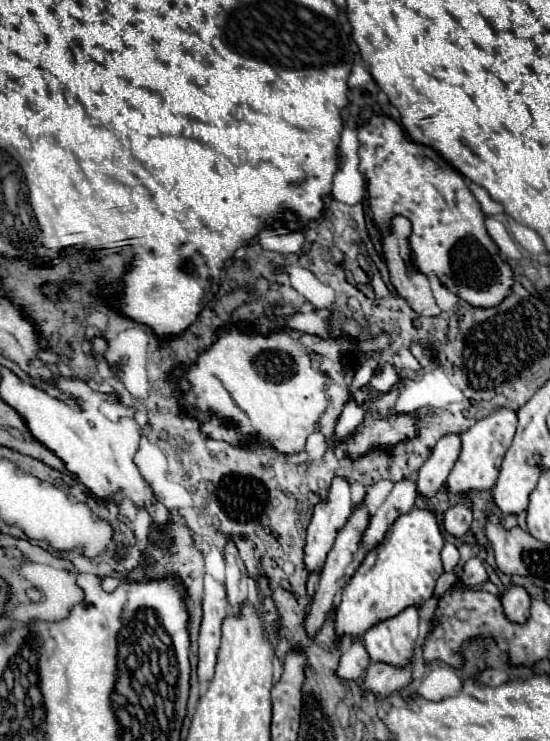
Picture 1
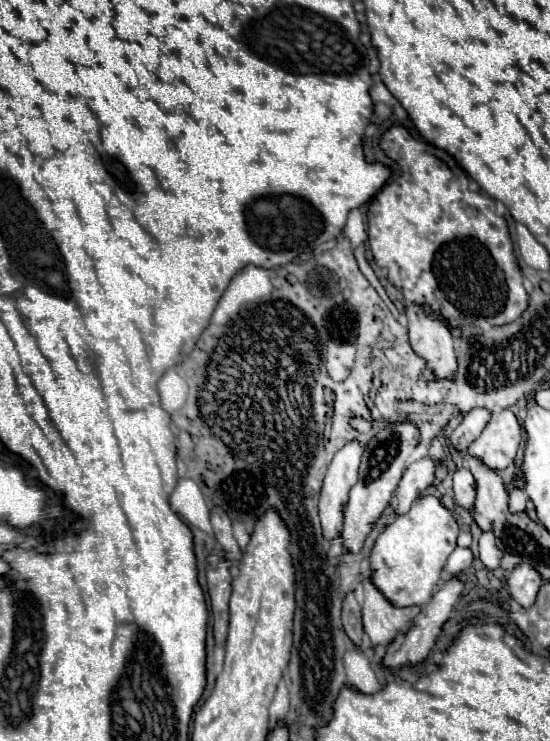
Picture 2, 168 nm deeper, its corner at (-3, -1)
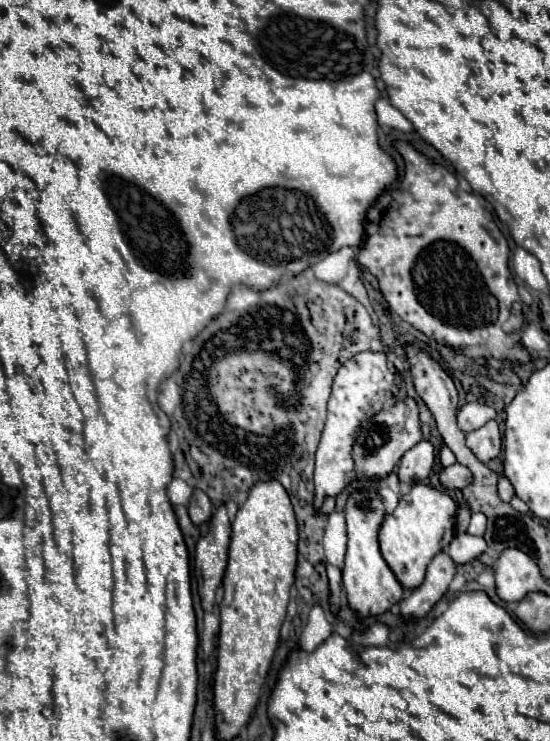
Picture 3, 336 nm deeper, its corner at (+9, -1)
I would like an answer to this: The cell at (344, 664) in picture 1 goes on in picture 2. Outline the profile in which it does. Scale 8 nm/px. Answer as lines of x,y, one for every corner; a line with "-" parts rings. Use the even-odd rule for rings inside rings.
348,594
346,600
344,600
344,606
342,606
342,624
344,624
344,630
348,634
348,638
360,646
362,644
362,616
360,616
360,606
354,598
354,594

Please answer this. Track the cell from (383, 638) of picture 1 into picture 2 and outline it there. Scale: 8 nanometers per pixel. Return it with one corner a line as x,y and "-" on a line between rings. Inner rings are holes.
370,570
364,572
364,608
362,608
362,620
364,620
364,632
368,634
372,646
386,646
420,614
418,606
408,608
396,608
392,606
382,594
376,590
376,586
370,582

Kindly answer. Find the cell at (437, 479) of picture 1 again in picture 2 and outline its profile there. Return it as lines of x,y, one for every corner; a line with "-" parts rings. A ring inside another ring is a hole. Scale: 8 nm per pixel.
478,408
478,410
472,410
470,414
466,414
464,420
450,432
452,448
458,452
466,452
468,446
480,436
480,432
484,430
488,420
490,420
490,412
484,408

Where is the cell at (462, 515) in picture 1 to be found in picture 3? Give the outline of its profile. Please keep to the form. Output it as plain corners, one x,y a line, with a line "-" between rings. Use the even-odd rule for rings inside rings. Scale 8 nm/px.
456,462
456,464
452,464
452,466
442,470
440,482
448,490
462,490
462,488
466,488
472,482
472,472
466,466

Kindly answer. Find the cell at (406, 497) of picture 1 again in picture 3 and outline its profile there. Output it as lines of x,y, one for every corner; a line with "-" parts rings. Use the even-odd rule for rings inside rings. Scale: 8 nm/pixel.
420,440
402,456
396,472
400,482
420,482
430,474
432,466
434,466
434,446
430,440

